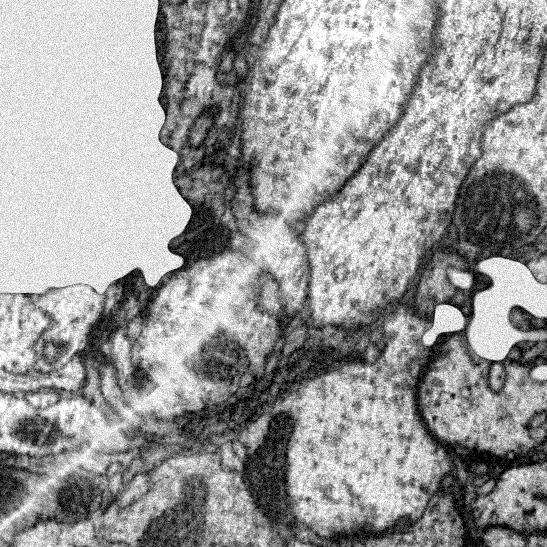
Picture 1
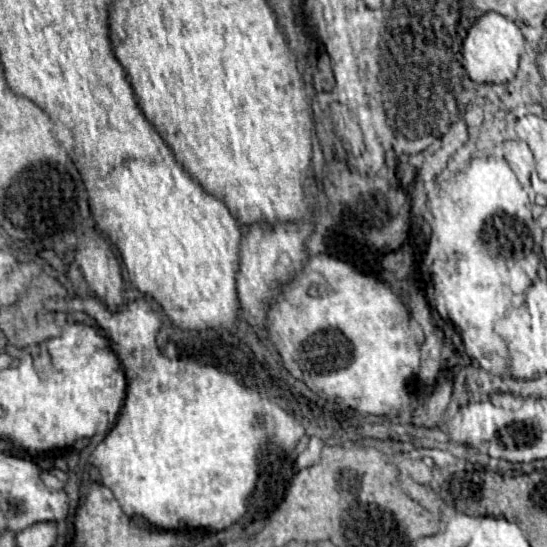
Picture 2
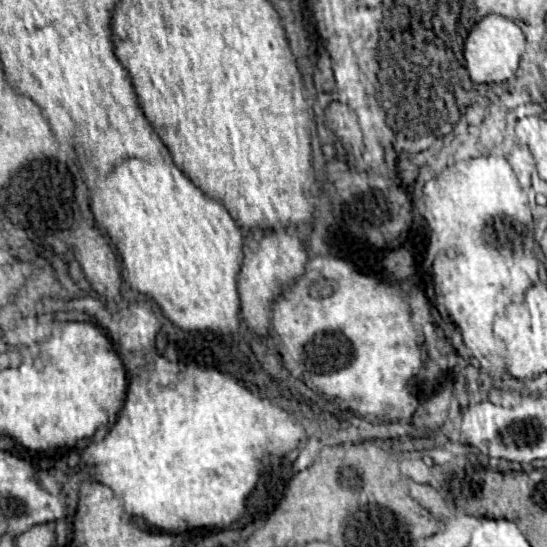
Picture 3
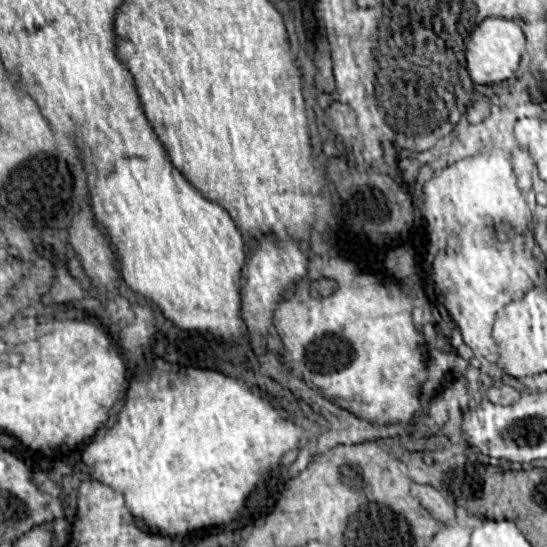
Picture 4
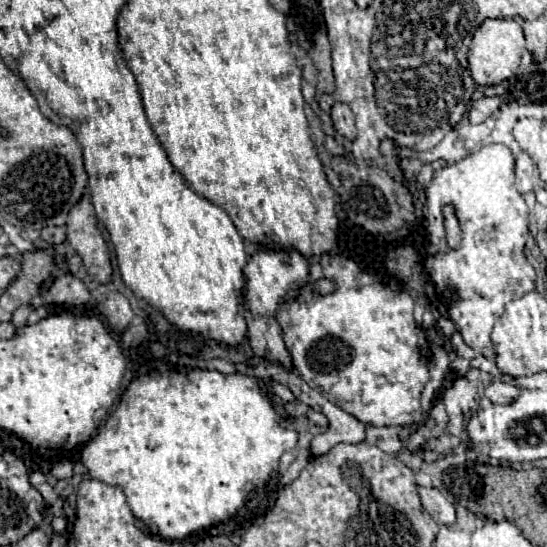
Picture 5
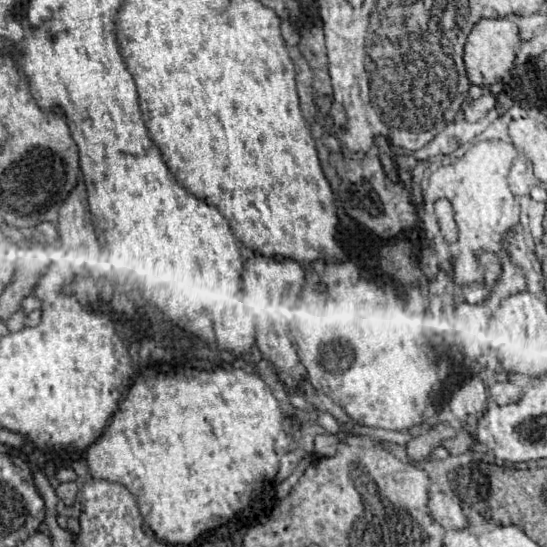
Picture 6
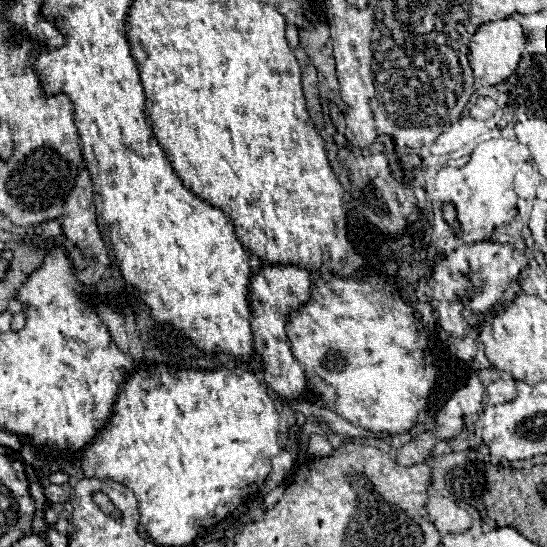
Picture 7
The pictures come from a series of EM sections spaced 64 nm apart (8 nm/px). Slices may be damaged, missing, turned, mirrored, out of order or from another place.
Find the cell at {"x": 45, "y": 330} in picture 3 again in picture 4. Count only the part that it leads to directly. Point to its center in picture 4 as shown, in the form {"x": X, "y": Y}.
{"x": 22, "y": 330}

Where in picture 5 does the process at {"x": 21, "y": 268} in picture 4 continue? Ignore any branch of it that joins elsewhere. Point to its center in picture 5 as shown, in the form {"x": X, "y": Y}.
{"x": 5, "y": 270}

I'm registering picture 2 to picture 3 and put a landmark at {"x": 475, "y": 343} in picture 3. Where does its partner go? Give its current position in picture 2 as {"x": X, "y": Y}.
{"x": 475, "y": 343}

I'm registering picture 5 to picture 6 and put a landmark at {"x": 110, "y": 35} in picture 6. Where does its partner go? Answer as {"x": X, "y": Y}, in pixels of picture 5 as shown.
{"x": 115, "y": 36}

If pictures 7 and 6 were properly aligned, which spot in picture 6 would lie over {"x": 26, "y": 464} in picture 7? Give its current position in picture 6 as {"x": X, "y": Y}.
{"x": 31, "y": 465}

